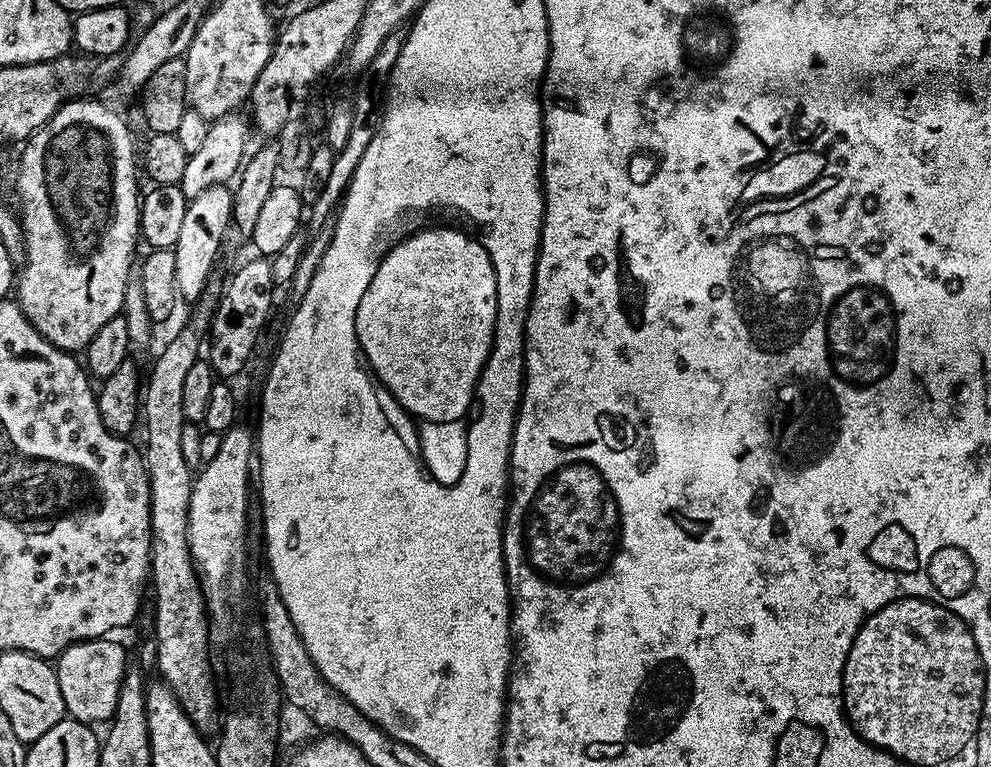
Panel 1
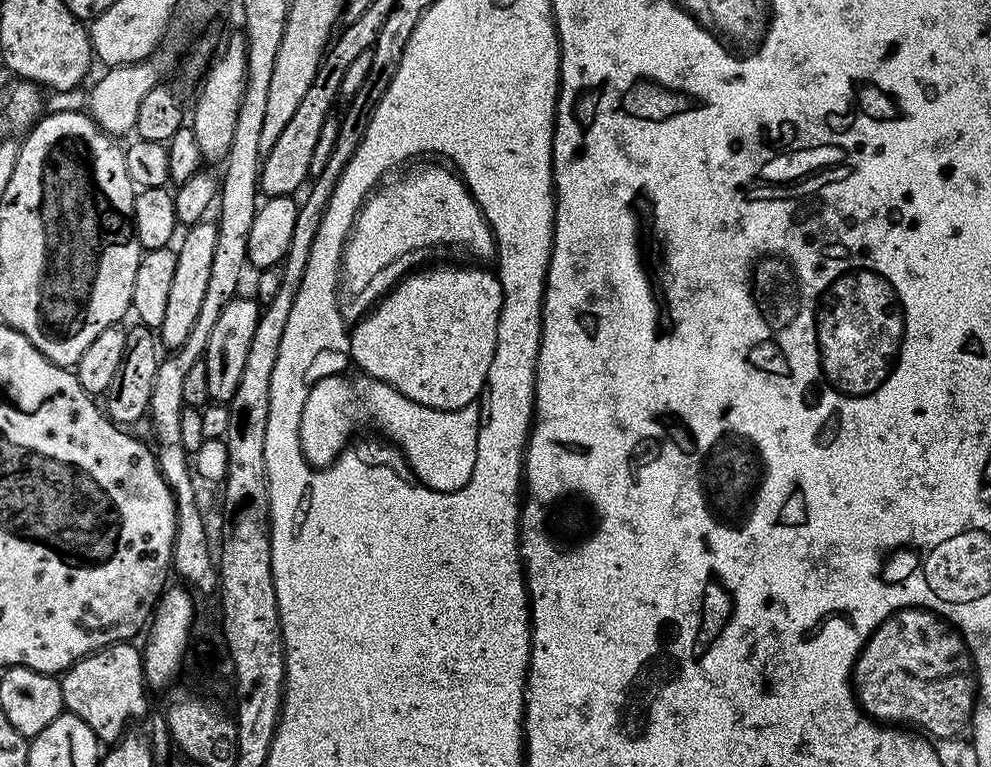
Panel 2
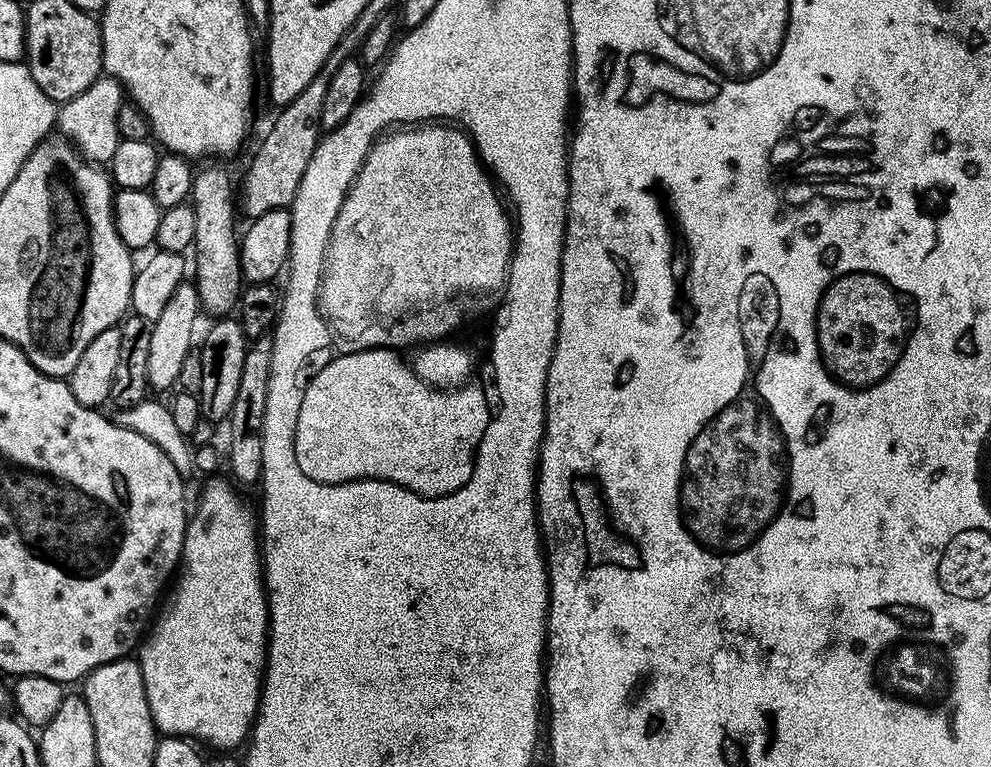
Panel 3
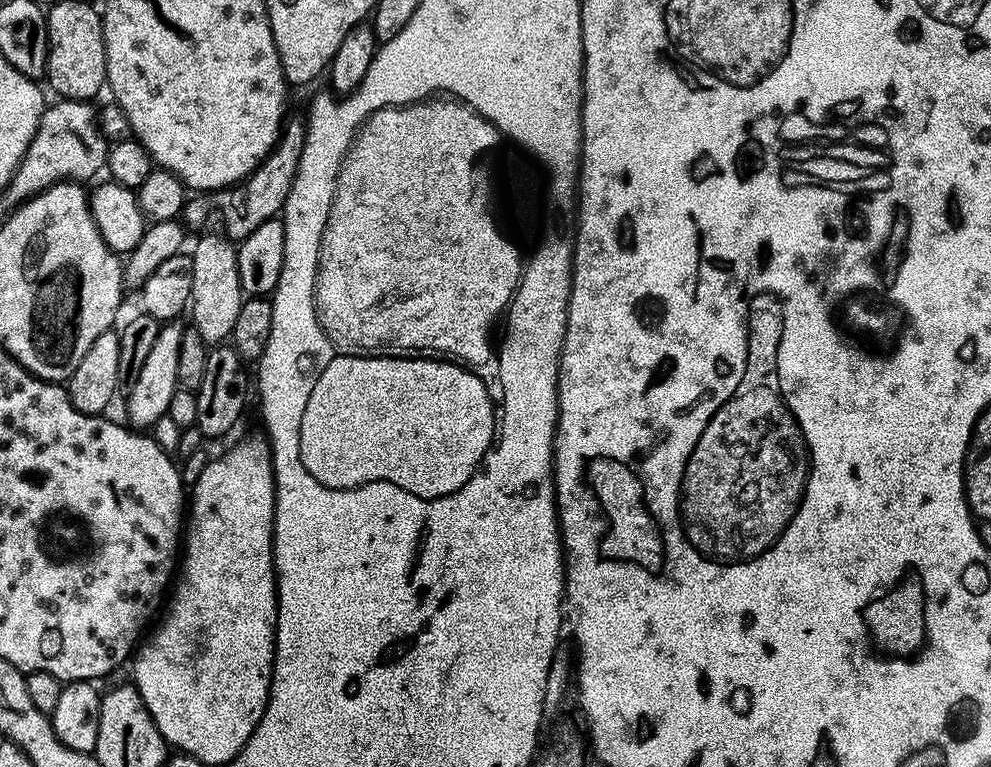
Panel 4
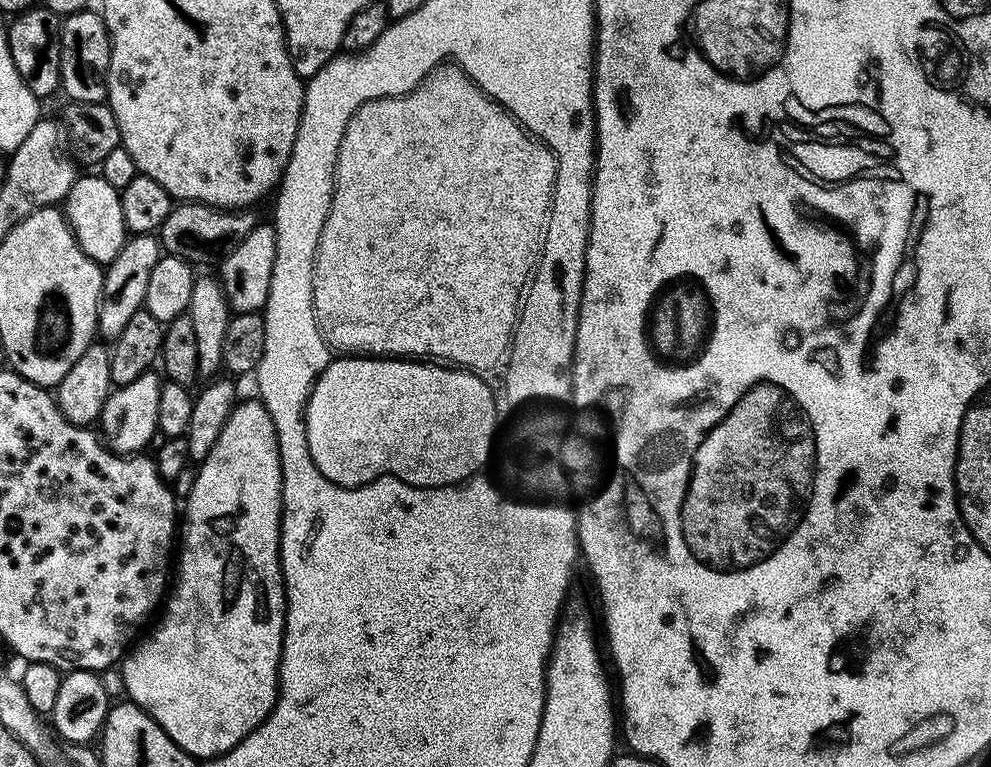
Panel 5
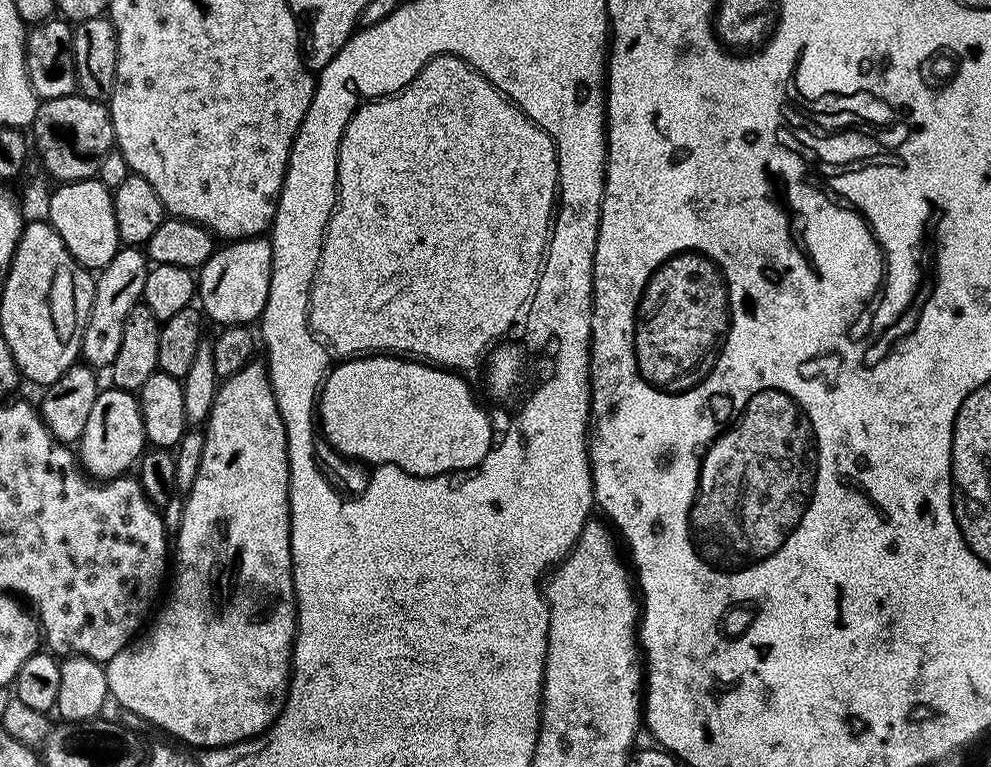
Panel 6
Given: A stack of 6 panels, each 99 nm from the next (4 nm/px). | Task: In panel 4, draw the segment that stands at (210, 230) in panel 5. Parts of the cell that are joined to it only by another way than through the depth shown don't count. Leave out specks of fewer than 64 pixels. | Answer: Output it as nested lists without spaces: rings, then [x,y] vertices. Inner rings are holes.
[[[289,119],[280,130],[276,147],[247,180],[223,189],[222,195],[196,194],[193,195],[193,200],[192,197],[185,199],[182,213],[183,223],[189,229],[200,228],[215,214],[216,208],[224,204],[223,235],[233,242],[245,240],[250,234],[254,234],[254,230],[258,230],[258,226],[262,226],[262,222],[277,219],[283,213],[286,198],[294,186],[298,162],[302,158],[302,146],[306,146],[305,121]]]

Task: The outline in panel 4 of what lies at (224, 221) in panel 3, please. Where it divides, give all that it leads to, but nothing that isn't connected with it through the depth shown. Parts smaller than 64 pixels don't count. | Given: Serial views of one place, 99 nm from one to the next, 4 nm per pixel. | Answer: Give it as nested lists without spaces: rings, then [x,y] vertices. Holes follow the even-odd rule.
[[[223,234],[204,236],[190,249],[194,266],[194,290],[190,305],[191,327],[202,334],[210,346],[220,346],[231,337],[238,310],[245,300],[245,295],[238,282],[237,245]]]

